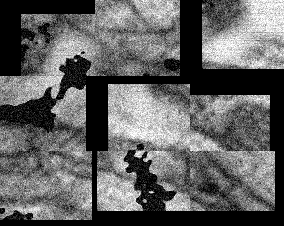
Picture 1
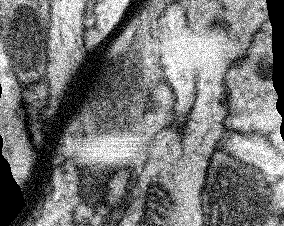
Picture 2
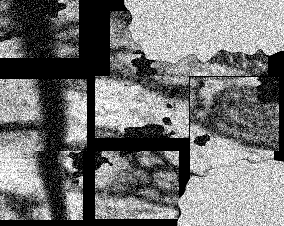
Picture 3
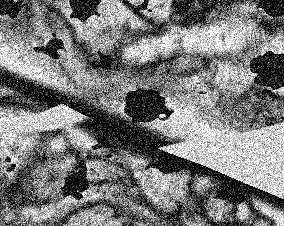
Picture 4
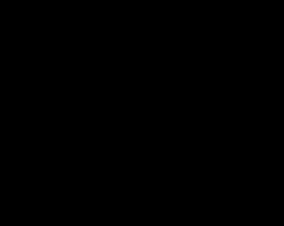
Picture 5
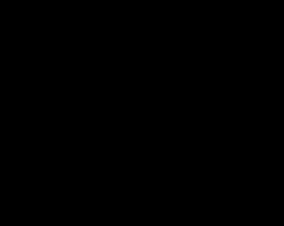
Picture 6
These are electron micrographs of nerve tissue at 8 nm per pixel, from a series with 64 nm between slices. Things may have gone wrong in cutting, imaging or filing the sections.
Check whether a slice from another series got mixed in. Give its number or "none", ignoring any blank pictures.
none

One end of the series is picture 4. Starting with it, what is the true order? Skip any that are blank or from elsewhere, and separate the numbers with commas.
4, 3, 1, 2

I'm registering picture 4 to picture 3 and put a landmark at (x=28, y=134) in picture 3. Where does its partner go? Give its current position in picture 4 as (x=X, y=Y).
(x=19, y=110)

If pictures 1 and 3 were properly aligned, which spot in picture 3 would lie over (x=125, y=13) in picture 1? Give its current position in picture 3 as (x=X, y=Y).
(x=121, y=30)

